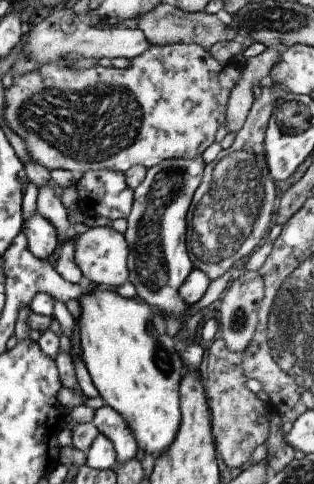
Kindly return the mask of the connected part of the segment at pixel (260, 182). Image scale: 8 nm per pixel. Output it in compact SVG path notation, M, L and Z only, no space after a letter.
M265 81L260 86L261 94L253 99L242 128L235 132L233 142L219 152L219 157L204 165L200 184L194 190L192 202L186 212L186 250L194 270L200 270L215 280L226 270L260 246L265 236L276 199L274 181L268 174L264 160L263 142L268 119L278 98L287 98L289 93Z

